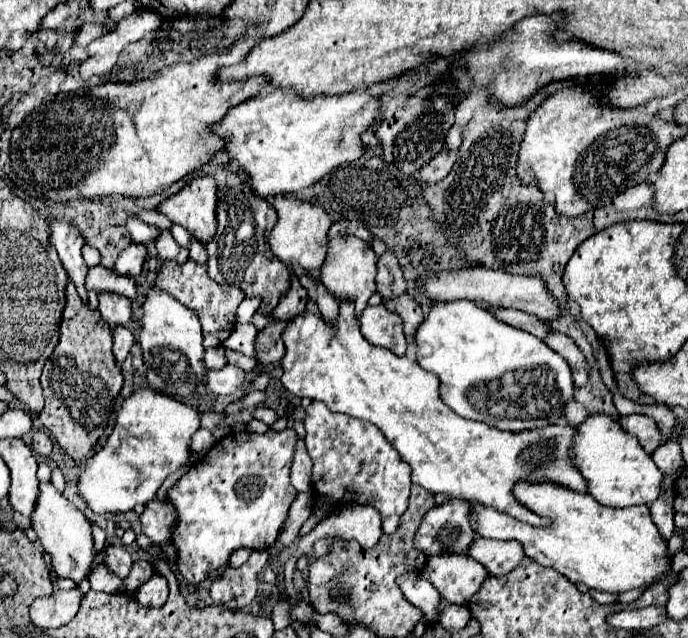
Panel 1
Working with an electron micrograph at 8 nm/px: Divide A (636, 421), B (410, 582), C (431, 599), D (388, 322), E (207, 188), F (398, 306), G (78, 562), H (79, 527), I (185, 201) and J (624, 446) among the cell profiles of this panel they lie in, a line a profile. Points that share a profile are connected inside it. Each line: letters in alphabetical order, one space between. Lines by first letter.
A
B C
D
E I
F
G H
J

